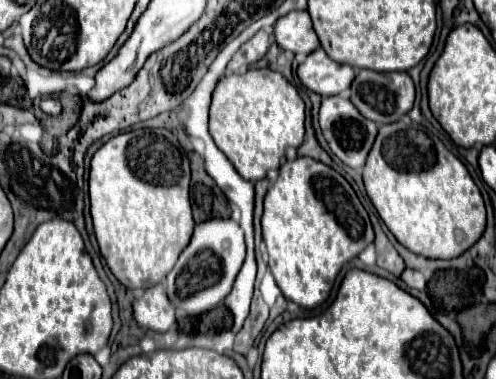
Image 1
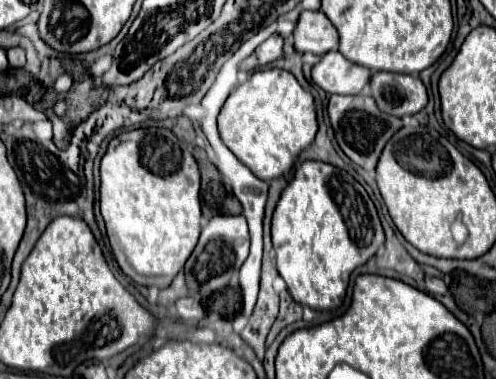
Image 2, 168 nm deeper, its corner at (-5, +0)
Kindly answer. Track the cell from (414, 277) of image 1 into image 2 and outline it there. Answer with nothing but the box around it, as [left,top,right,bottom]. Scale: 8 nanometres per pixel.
[426,276,448,294]

